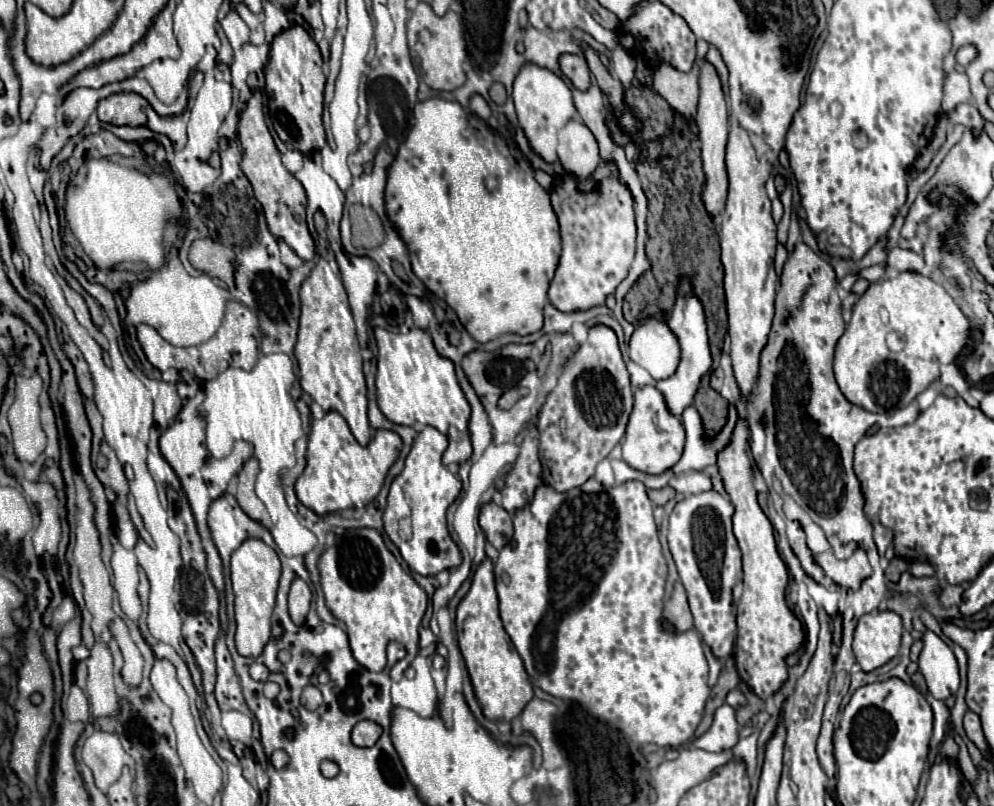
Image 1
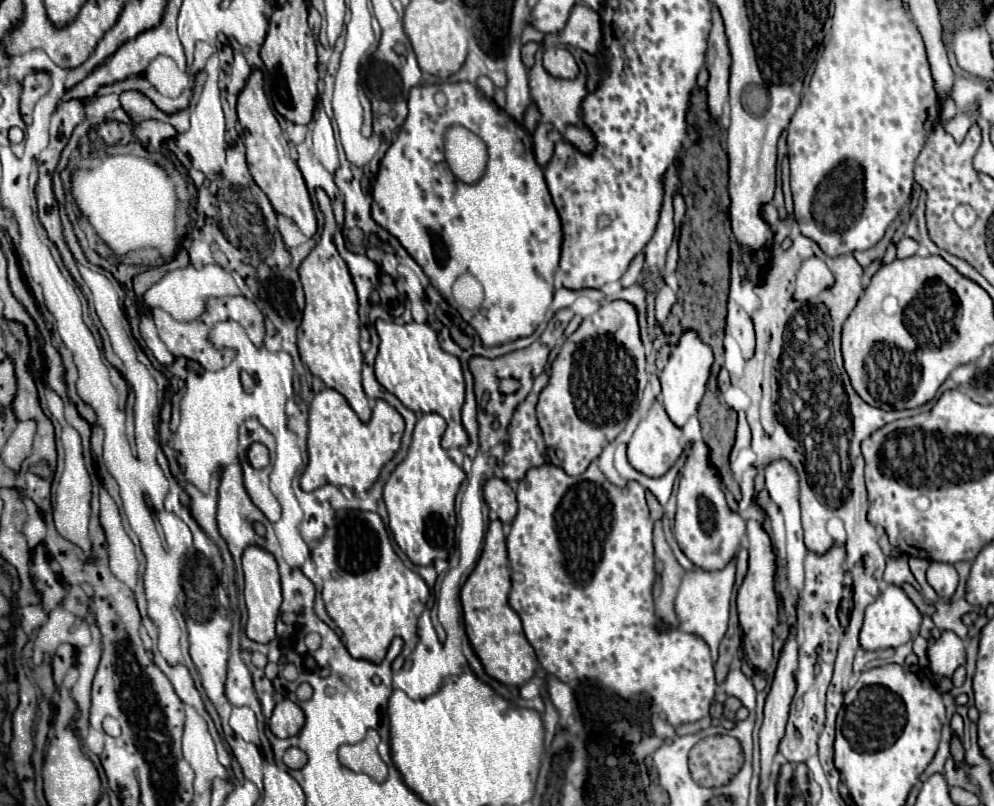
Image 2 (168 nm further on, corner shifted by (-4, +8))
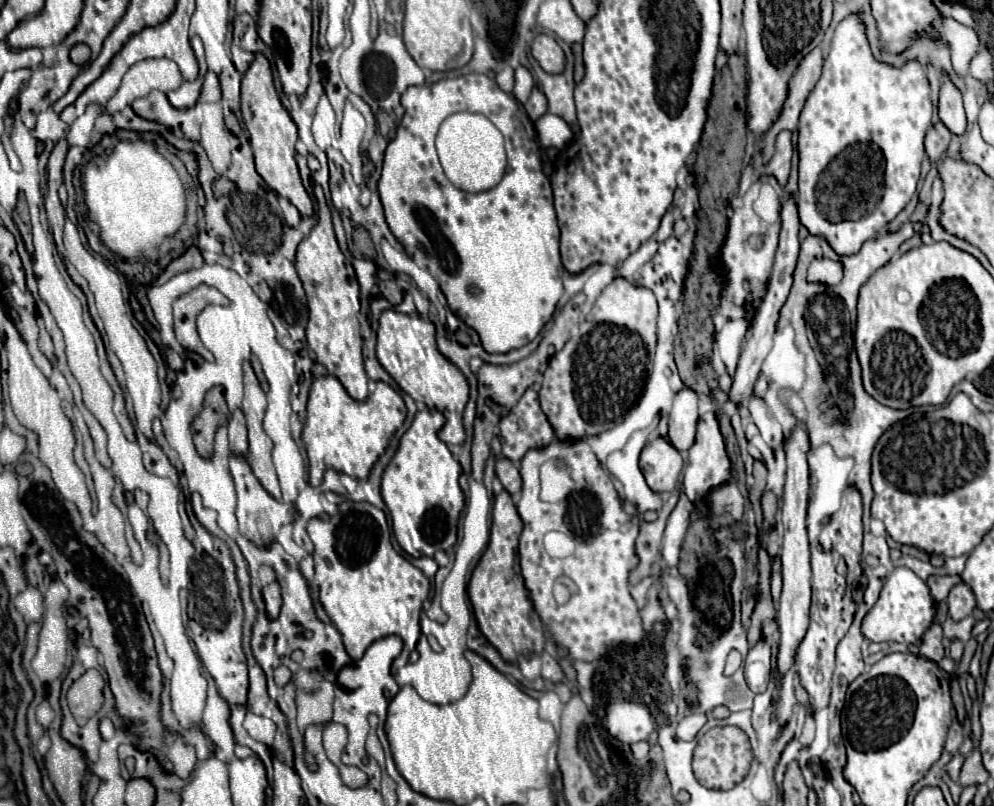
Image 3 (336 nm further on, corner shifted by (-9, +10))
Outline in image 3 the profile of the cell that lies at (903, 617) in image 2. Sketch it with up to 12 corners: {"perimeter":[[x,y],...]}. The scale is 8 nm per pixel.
{"perimeter":[[901,566],[861,628],[871,642],[919,644],[935,618],[929,586]]}

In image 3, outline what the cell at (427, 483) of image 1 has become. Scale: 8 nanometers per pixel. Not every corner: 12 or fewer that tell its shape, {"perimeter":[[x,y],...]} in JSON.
{"perimeter":[[417,412],[381,478],[415,558],[455,544],[461,466]]}

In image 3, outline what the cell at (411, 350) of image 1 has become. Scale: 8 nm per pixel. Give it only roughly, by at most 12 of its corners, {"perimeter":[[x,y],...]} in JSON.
{"perimeter":[[383,310],[377,358],[463,444],[469,384],[435,344],[435,326]]}

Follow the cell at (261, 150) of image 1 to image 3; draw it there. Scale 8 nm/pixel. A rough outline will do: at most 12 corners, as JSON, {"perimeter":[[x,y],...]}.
{"perimeter":[[255,54],[241,114],[265,184],[313,214],[295,164],[297,126]]}

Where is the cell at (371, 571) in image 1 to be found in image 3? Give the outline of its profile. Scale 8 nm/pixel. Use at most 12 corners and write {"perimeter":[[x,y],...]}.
{"perimeter":[[345,500],[309,520],[319,602],[359,660],[421,636],[427,576],[385,512]]}

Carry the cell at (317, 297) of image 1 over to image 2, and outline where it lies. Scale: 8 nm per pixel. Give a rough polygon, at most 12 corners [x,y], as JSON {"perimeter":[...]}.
{"perimeter":[[324,190],[320,242],[300,264],[304,366],[370,420],[358,296],[334,246]]}

